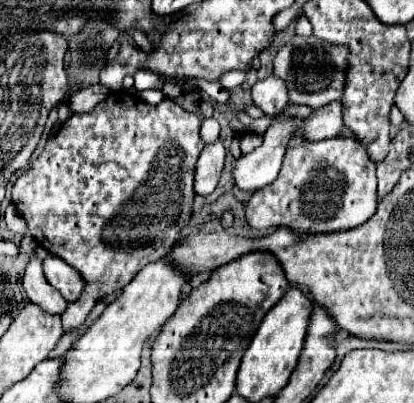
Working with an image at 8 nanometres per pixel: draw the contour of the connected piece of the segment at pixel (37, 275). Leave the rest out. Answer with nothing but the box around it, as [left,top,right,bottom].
[21,260,67,314]

